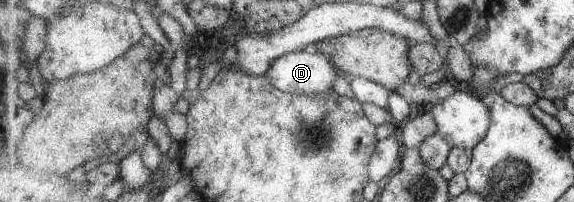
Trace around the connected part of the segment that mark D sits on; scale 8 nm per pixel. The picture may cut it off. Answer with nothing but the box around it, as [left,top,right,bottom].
[266,52,341,95]

